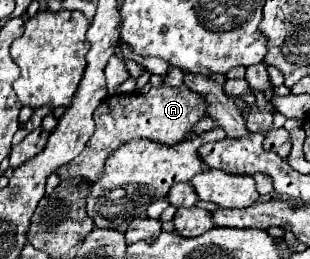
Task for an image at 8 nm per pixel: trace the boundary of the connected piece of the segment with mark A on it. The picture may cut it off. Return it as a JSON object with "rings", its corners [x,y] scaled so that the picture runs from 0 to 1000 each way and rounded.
{"rings":[[[516,332],[516,340],[484,340],[477,355],[348,371],[316,409],[316,425],[303,440],[310,502],[290,525],[290,541],[277,548],[277,571],[232,625],[194,641],[181,672],[200,695],[213,695],[213,687],[277,687],[290,703],[310,703],[335,664],[335,633],[342,633],[348,602],[361,587],[374,587],[387,564],[400,564],[406,548],[419,548],[432,533],[477,533],[477,541],[523,548],[523,556],[542,556],[542,564],[594,548],[619,517],[619,494],[652,456],[671,448],[665,417],[671,417],[671,402],[665,402],[658,371],[639,363],[639,355],[619,355],[600,332],[574,332],[574,340]]]}

